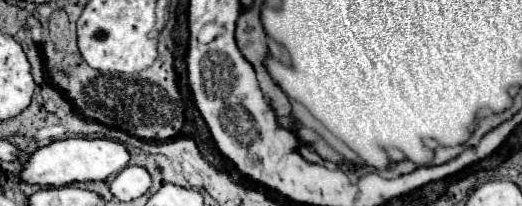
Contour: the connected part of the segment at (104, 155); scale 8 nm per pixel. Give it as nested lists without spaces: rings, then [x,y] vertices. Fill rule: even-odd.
[[[72,137],[64,141],[52,141],[46,147],[40,147],[24,165],[22,179],[30,185],[48,185],[60,187],[74,181],[102,181],[108,175],[120,173],[130,161],[130,153],[124,143],[112,141],[106,137]]]

